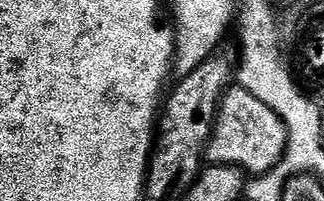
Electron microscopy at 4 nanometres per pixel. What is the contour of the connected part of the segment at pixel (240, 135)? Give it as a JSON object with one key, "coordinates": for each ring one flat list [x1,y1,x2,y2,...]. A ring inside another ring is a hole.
{"coordinates":[[232,87,223,94,219,103,219,115,215,119,215,130,207,147,206,160,211,165,233,165,247,175,268,173,287,149,285,123,261,99,249,95,242,87]]}

